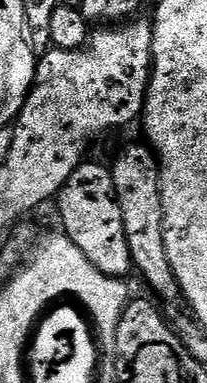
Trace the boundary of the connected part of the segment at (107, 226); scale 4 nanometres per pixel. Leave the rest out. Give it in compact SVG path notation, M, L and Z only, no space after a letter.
M84 162L77 166L73 174L69 174L69 182L59 192L59 220L61 231L89 262L102 274L118 278L127 278L133 272L131 255L129 254L129 238L125 238L125 218L121 218L121 206L115 197L115 187L110 167L103 164Z

